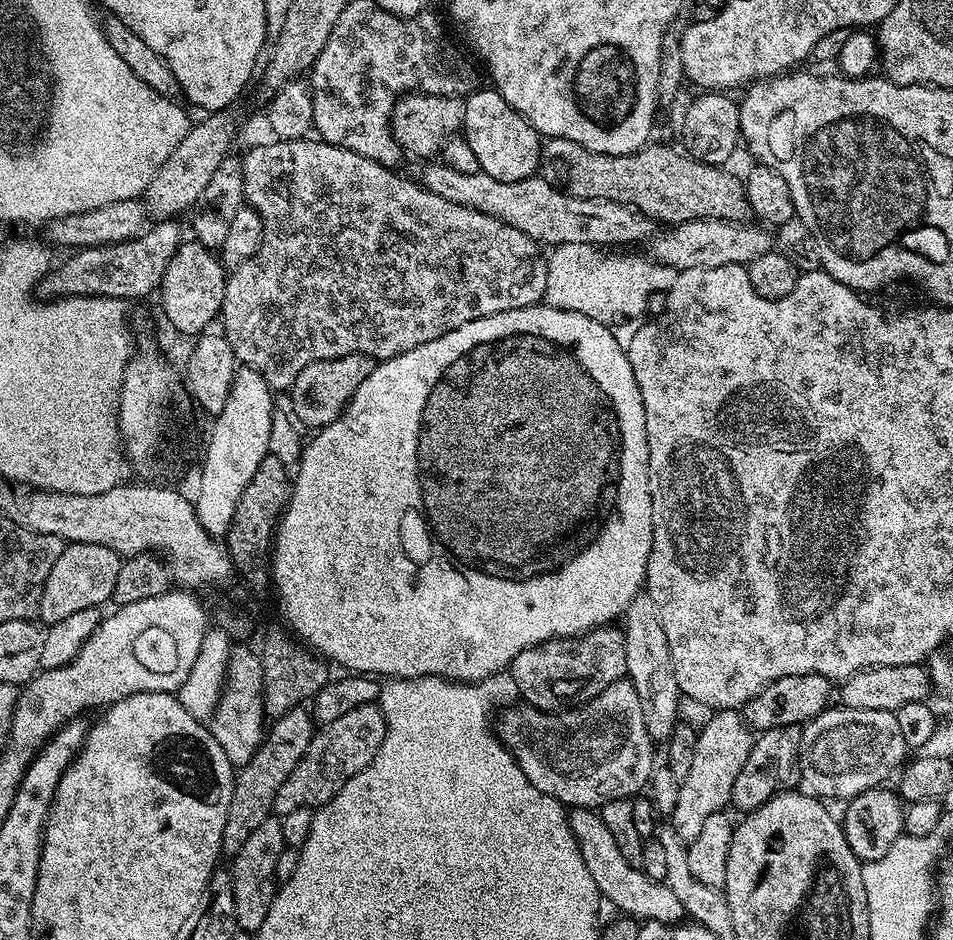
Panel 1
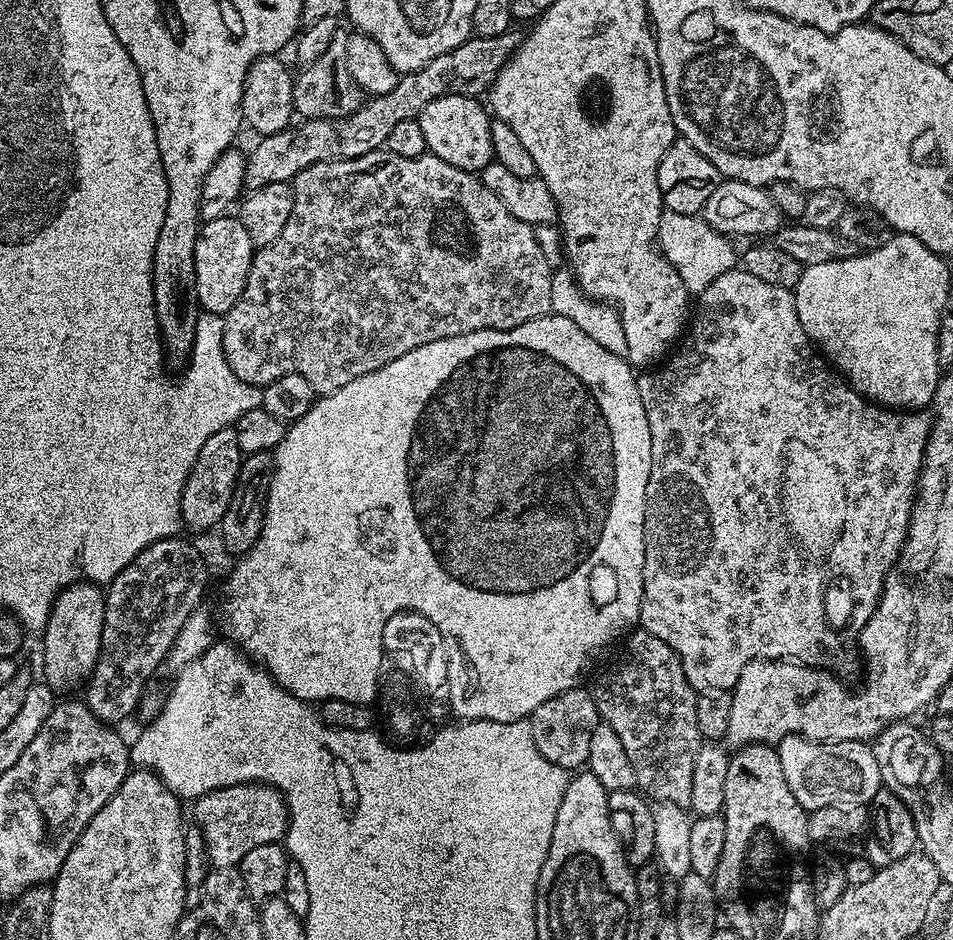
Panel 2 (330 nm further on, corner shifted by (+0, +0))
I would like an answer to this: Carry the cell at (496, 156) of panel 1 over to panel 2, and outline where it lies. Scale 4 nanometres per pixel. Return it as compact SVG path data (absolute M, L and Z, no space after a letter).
M443 96L434 98L423 108L418 117L422 126L422 134L426 137L428 152L442 158L442 162L450 162L450 166L458 166L458 170L466 170L473 174L484 171L484 167L493 163L492 143L490 142L490 112L480 105L475 96Z

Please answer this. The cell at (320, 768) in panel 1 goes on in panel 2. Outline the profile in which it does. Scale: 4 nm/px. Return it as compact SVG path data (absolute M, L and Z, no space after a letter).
M235 784L229 788L219 788L206 792L195 801L196 824L201 828L205 840L205 850L208 852L208 863L212 868L235 868L254 850L254 846L266 846L283 841L288 830L288 806L277 788L268 784Z

